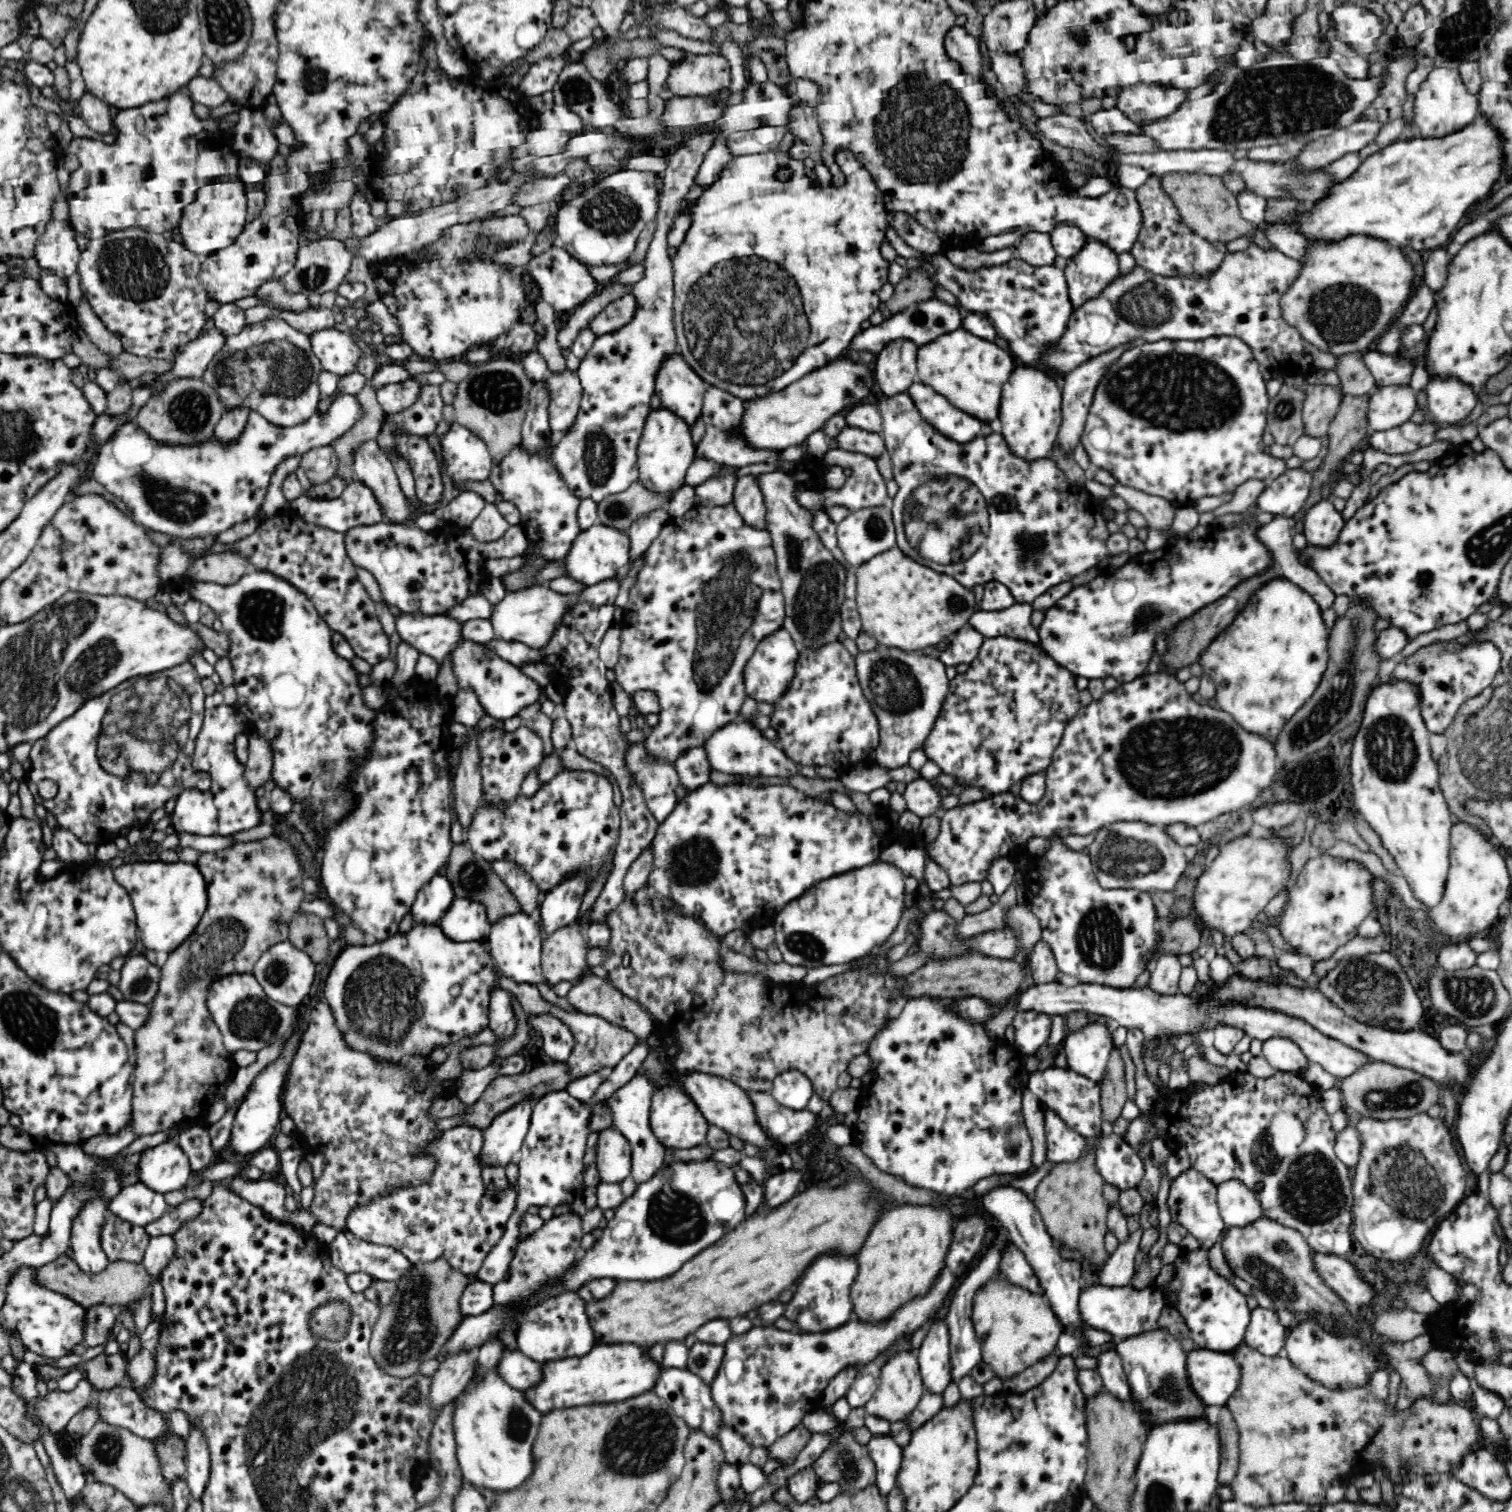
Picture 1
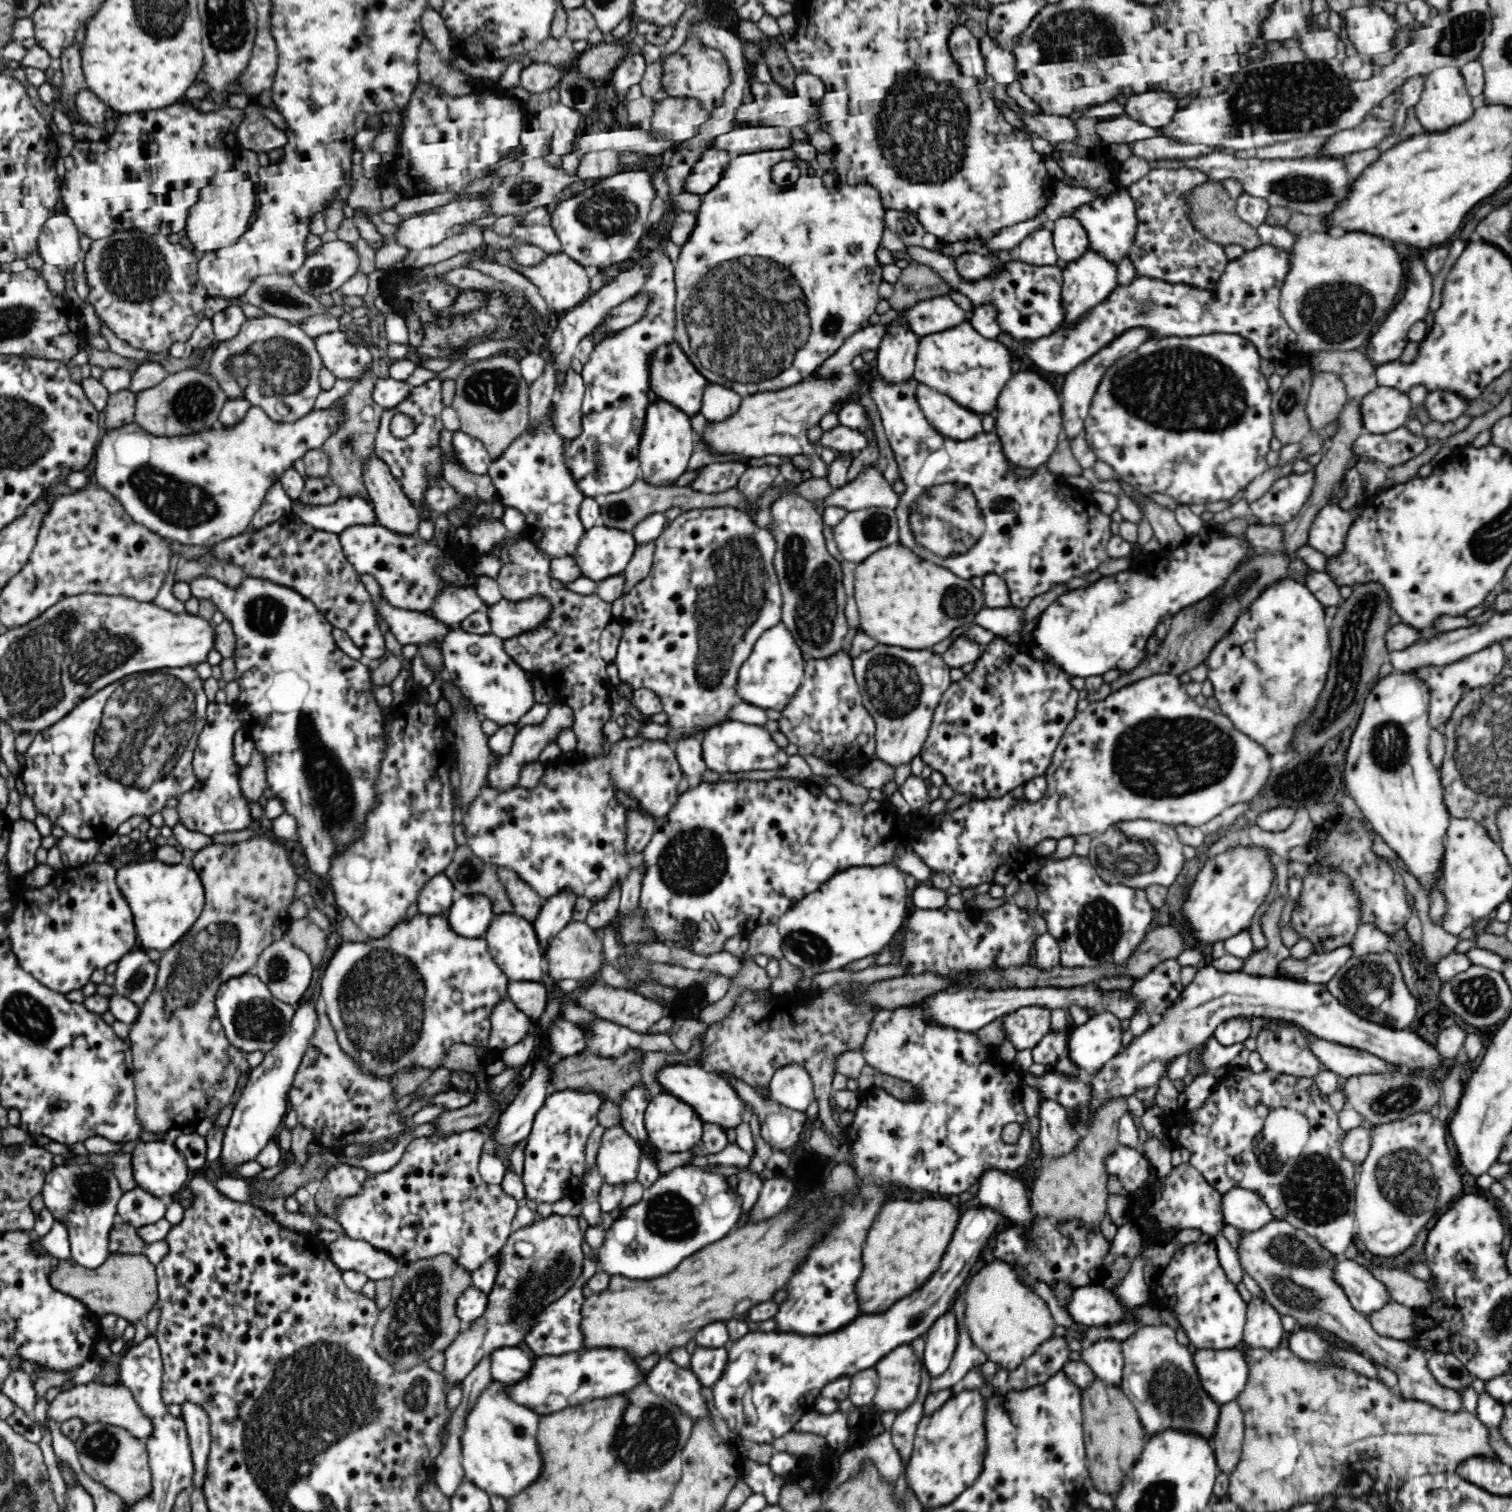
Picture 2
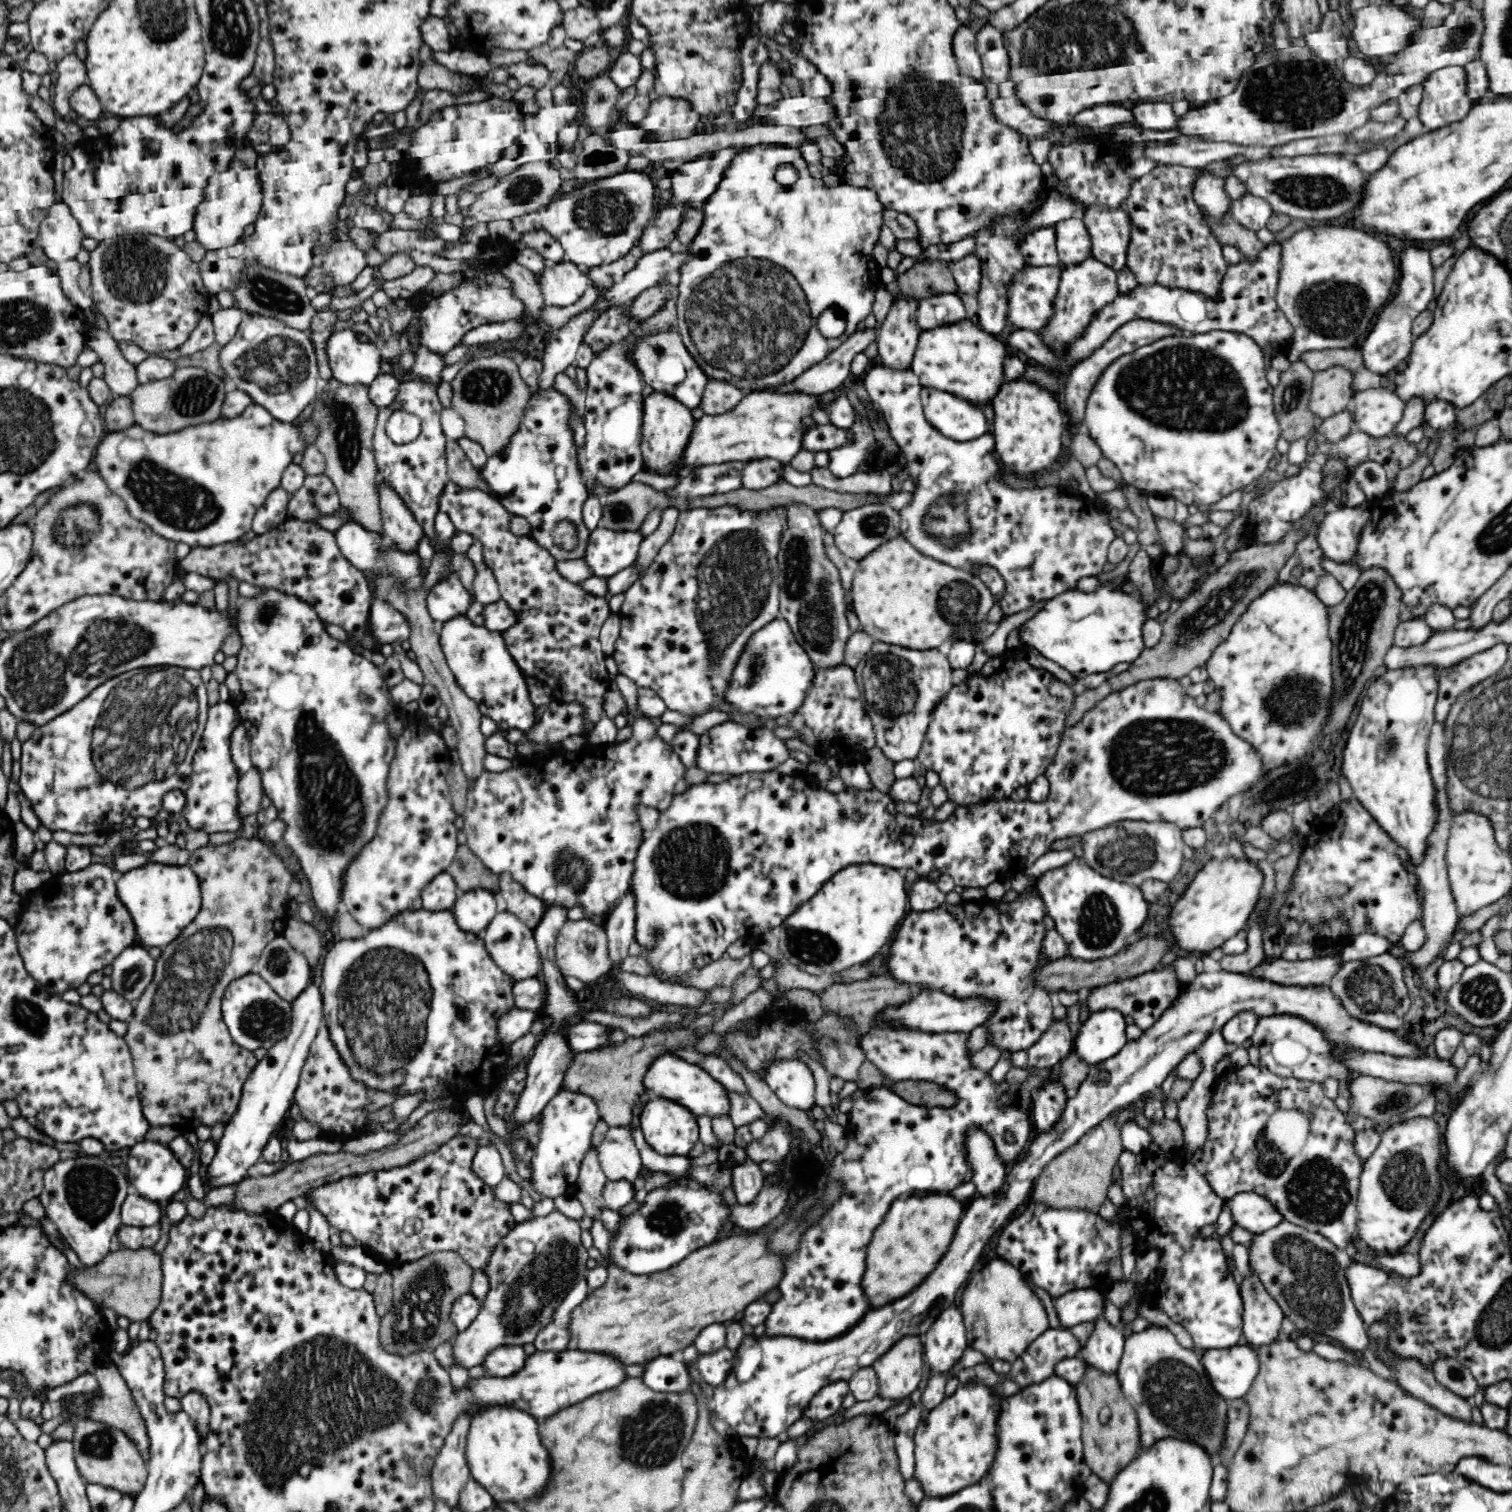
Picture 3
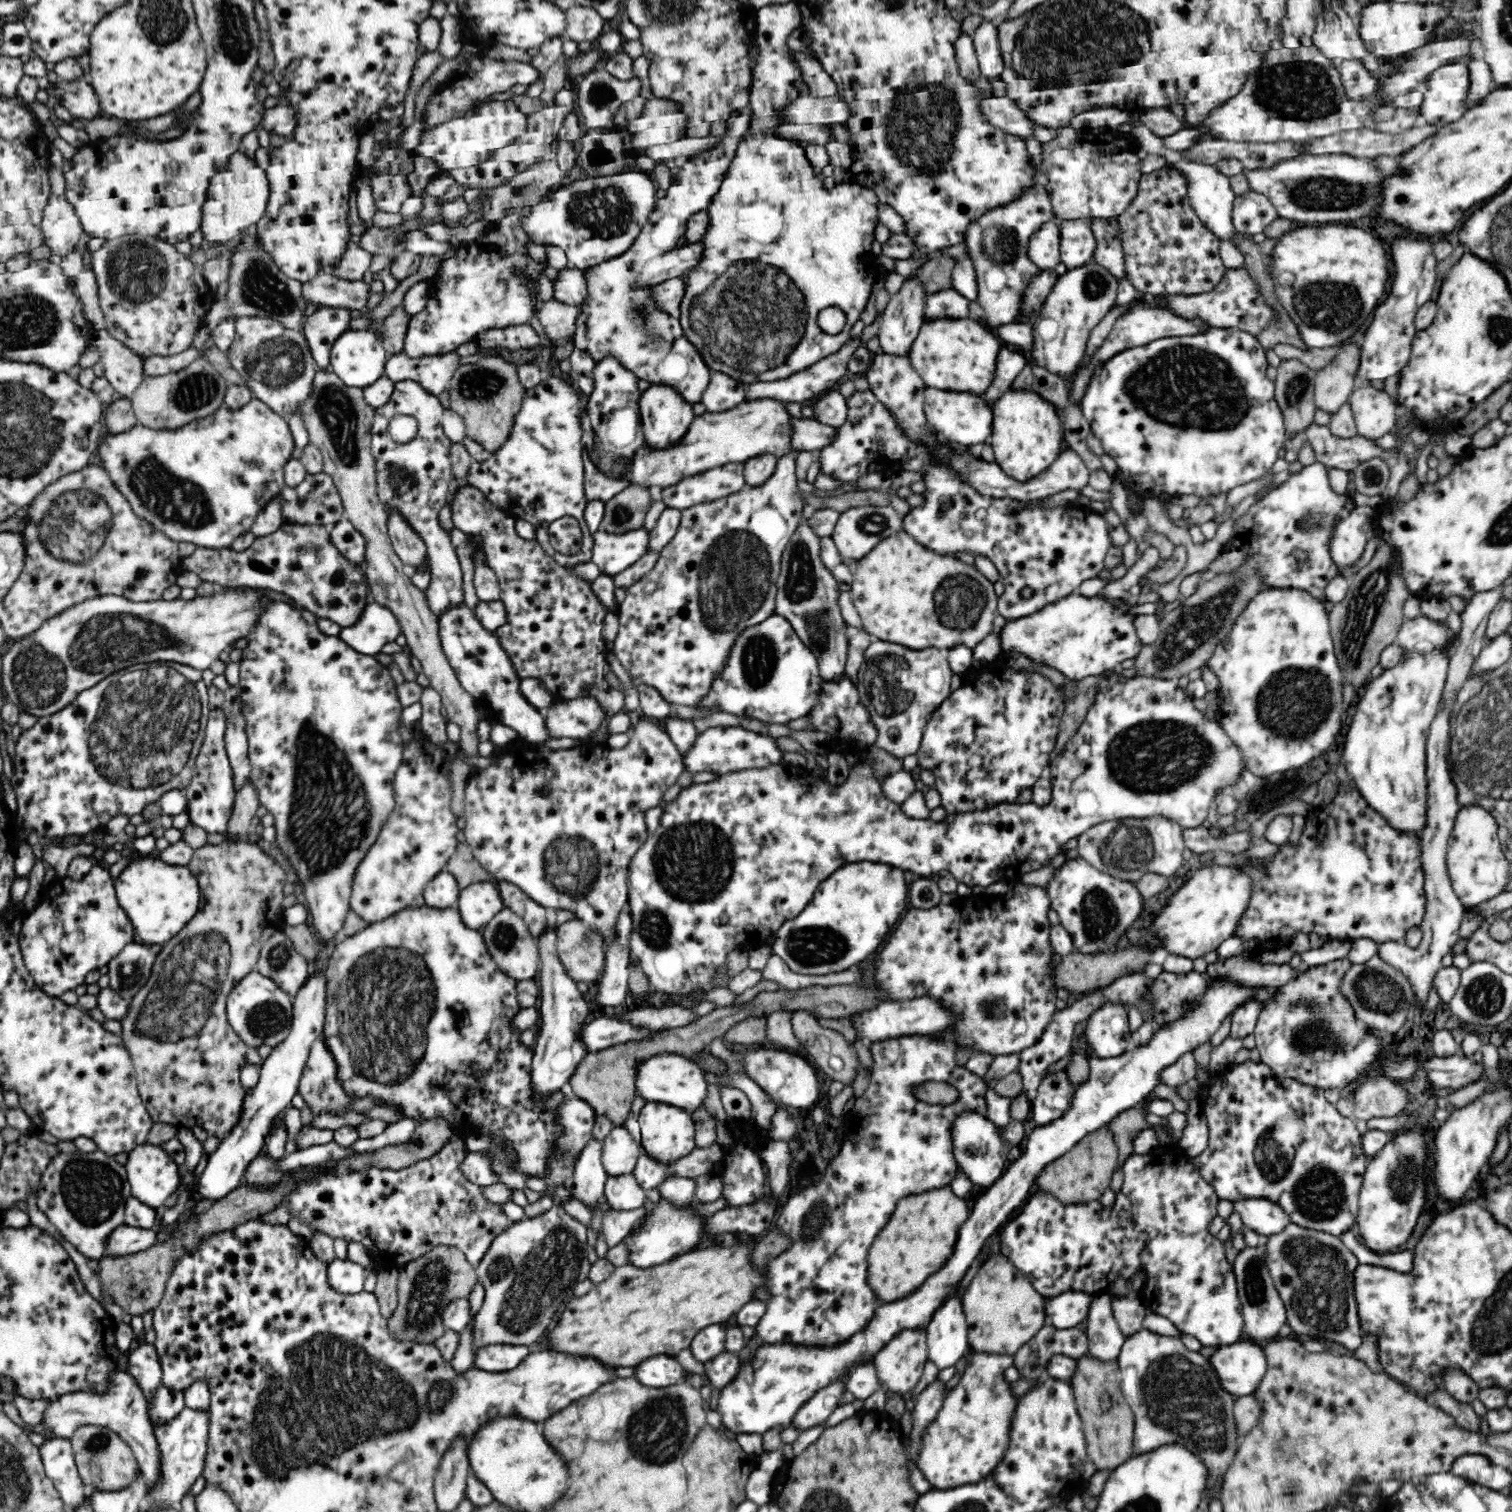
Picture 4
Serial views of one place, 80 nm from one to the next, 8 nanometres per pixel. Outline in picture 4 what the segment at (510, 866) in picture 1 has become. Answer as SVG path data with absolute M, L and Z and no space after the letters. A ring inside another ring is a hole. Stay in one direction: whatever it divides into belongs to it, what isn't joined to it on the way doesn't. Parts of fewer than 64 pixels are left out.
M507 880L496 882L500 898L506 909L522 917L534 938L538 938L546 928L546 908L535 903L522 889Z

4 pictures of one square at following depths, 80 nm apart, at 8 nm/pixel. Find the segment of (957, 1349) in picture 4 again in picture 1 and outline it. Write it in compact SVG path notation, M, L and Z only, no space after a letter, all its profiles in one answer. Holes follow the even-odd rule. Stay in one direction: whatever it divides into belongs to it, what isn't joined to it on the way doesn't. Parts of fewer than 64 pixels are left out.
M935 1322L918 1349L918 1368L925 1392L942 1395L950 1384L951 1360L946 1322Z

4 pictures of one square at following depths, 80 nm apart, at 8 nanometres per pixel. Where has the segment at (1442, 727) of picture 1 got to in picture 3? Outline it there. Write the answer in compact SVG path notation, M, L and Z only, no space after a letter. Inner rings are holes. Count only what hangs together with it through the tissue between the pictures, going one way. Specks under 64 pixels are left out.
M1495 644L1492 648L1477 652L1451 667L1438 672L1438 697L1434 708L1435 724L1444 724L1460 694L1475 684L1494 676L1507 658L1507 644Z

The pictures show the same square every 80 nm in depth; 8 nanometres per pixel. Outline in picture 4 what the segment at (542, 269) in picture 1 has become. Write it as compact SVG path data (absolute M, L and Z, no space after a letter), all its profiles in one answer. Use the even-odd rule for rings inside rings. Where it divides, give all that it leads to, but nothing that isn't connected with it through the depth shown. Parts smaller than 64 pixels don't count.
M566 267L558 270L553 283L554 296L552 300L564 304L580 304L588 295L588 284L583 270L576 267Z

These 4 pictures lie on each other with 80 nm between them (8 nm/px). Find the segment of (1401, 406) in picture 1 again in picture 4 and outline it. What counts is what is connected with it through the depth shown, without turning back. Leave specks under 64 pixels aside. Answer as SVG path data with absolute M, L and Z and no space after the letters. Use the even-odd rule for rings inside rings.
M1358 384L1348 403L1356 421L1358 434L1366 438L1378 440L1396 426L1396 410L1400 404L1382 388Z

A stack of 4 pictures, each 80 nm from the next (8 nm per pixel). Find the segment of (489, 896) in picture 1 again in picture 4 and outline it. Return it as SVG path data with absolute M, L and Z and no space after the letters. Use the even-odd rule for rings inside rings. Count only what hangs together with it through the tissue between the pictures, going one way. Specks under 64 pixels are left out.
M458 843L456 852L444 870L452 873L461 889L476 883L496 883L495 878L476 860L467 843Z

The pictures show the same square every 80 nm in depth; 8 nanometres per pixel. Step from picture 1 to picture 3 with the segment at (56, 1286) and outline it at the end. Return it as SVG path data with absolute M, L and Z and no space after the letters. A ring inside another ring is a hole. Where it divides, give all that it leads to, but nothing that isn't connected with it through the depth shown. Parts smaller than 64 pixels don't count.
M113 1249L106 1258L98 1264L89 1267L70 1266L66 1274L66 1283L72 1289L84 1293L94 1301L100 1311L103 1308L114 1310L118 1317L125 1317L132 1321L148 1321L156 1311L162 1294L161 1256L150 1249Z

